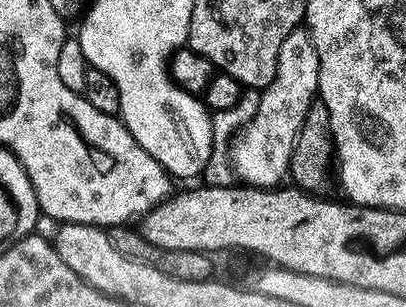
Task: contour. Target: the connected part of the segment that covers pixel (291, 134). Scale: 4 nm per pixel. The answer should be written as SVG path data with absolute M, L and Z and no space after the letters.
M300 30L285 38L277 62L277 78L259 96L259 109L229 145L231 169L244 185L278 188L288 179L291 155L319 91L319 55L310 32Z

